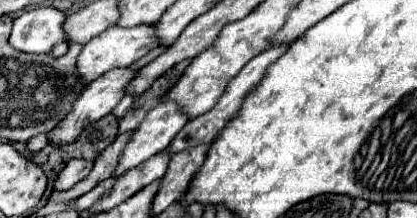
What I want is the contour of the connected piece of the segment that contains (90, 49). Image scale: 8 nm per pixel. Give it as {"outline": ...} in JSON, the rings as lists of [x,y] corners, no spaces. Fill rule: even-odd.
{"outline":[[[115,25],[115,27],[109,27],[105,33],[93,37],[83,47],[83,51],[81,51],[79,59],[77,59],[77,71],[79,71],[81,79],[87,83],[87,81],[97,79],[99,75],[103,75],[109,69],[129,67],[135,61],[139,61],[141,57],[145,57],[149,51],[157,49],[161,41],[157,39],[157,33],[153,29],[155,29],[153,25],[139,25],[139,27],[129,27],[129,29],[123,29],[123,27]]]}

